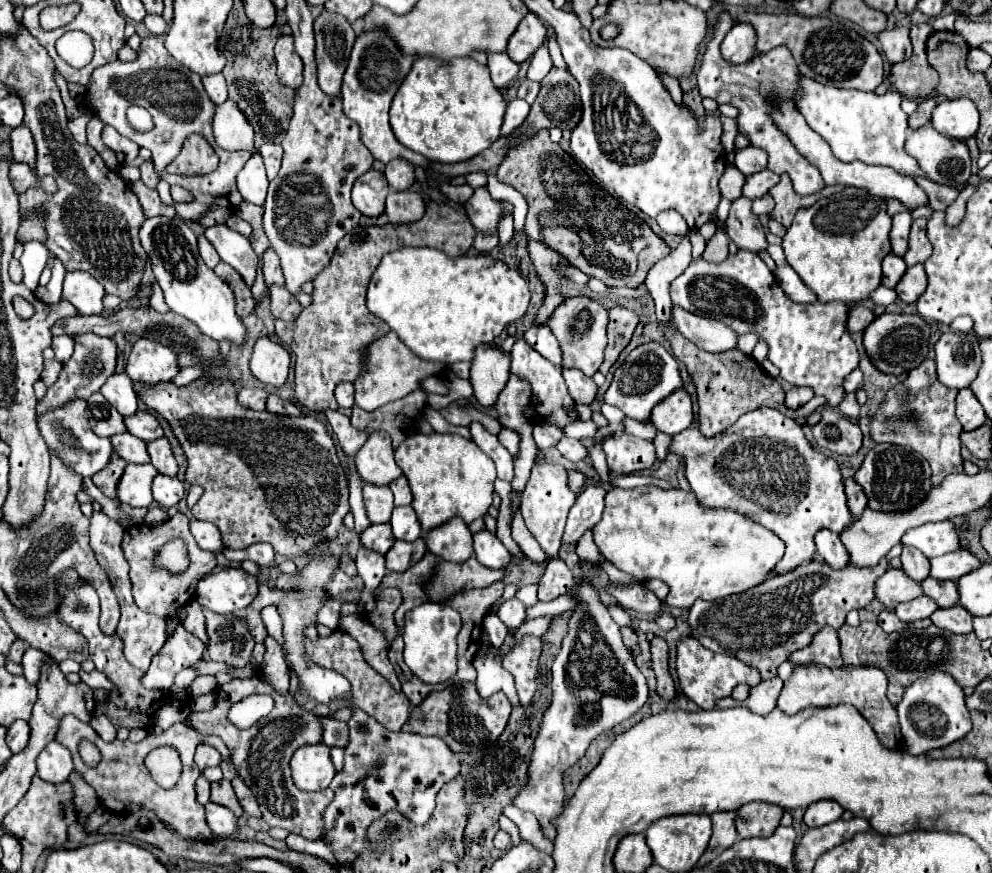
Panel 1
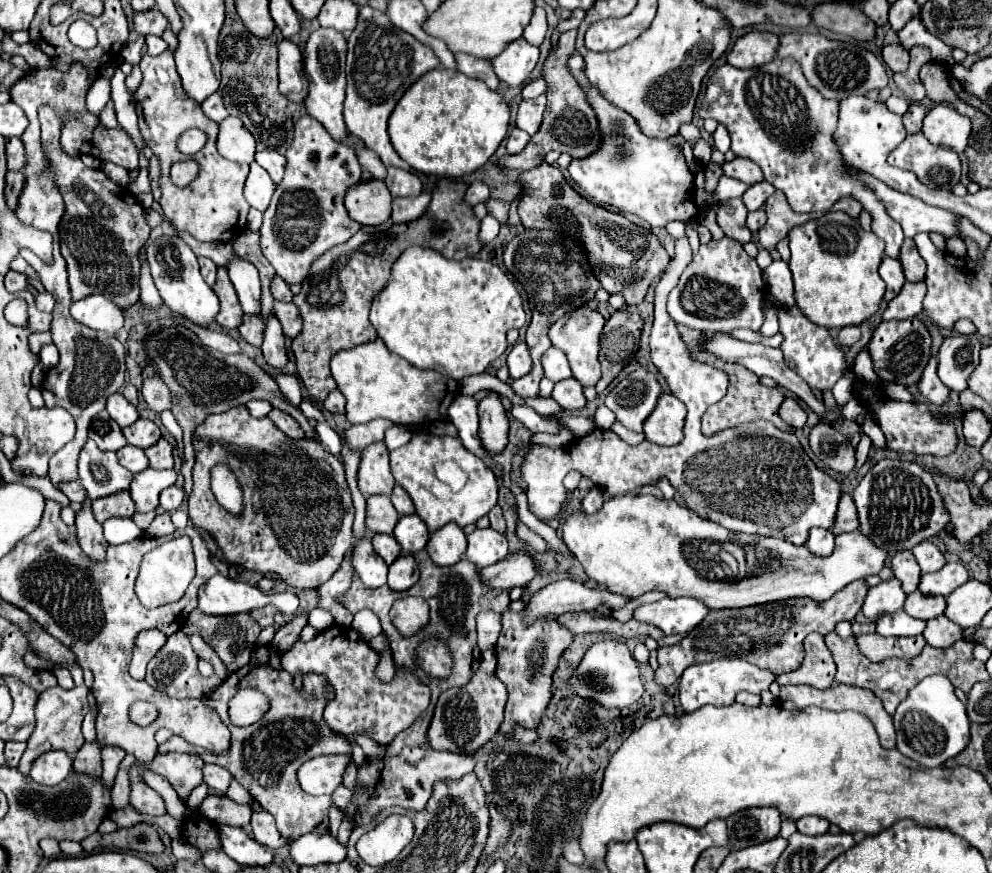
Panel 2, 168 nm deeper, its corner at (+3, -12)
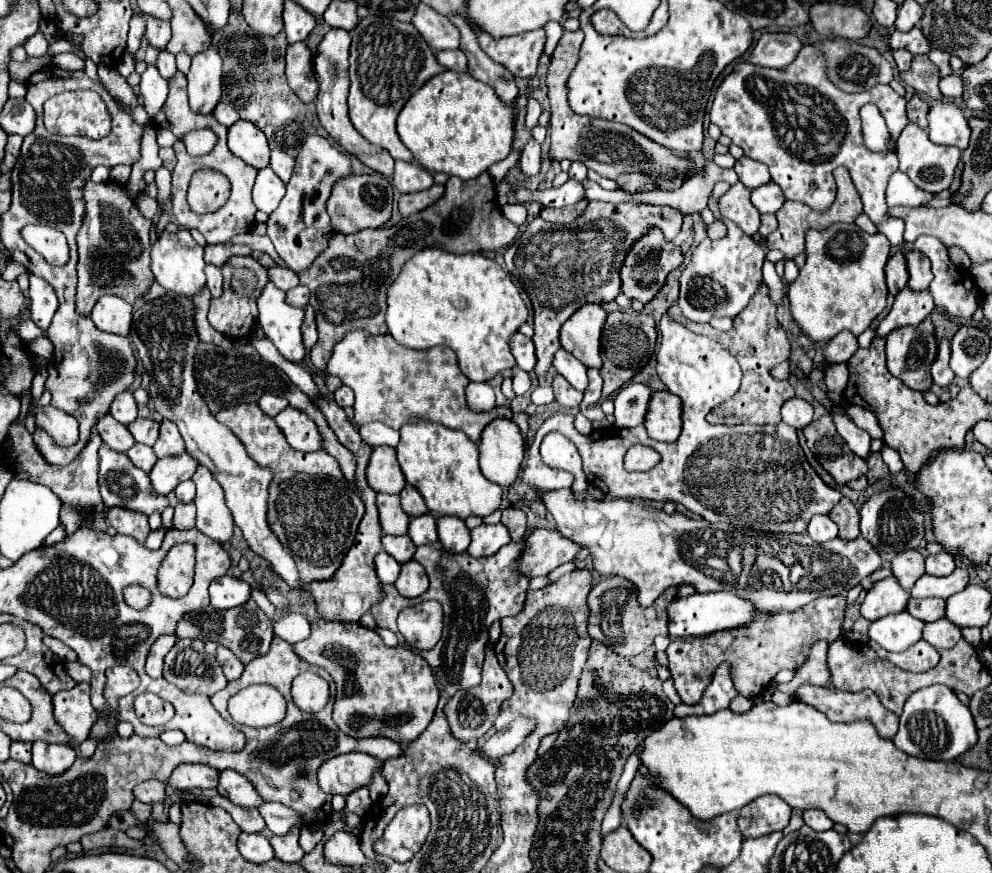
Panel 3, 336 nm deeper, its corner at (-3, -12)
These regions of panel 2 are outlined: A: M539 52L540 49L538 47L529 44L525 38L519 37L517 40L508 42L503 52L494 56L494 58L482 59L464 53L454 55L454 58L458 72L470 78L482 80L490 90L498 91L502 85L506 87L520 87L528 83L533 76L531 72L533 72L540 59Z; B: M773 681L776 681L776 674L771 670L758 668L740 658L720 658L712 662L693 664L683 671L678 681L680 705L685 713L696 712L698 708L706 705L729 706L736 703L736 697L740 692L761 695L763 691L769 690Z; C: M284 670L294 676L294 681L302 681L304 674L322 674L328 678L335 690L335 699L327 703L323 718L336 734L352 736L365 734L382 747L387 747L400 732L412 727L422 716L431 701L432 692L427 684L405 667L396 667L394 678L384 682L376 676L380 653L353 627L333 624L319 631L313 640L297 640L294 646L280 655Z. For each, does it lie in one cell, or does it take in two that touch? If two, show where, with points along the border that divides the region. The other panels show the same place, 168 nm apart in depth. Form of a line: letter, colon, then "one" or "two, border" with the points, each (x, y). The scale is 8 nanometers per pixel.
A: two, border (487, 59), (486, 61), (491, 66), (501, 85)
B: one
C: one

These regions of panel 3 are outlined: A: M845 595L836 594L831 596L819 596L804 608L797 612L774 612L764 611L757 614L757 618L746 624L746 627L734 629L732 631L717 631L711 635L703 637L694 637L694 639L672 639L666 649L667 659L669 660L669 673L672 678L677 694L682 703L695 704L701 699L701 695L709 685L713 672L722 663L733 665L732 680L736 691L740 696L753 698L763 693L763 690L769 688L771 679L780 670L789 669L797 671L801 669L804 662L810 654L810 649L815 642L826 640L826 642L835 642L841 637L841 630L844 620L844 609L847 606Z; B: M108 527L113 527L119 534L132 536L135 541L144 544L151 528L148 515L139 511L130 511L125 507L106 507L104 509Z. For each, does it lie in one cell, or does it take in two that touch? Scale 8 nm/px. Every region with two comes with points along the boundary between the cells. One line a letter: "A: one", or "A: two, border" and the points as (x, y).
A: one
B: one

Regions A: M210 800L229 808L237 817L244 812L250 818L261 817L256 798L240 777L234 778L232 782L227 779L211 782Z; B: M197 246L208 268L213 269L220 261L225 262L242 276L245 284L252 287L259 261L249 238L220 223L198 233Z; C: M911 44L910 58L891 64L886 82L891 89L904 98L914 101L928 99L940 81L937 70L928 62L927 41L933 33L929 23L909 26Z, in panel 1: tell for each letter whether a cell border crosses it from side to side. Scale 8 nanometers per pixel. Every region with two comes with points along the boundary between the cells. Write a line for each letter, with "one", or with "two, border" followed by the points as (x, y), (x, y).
A: two, border (231, 782), (230, 785), (236, 799), (244, 811)
B: two, border (200, 233), (215, 249), (221, 260)
C: one

